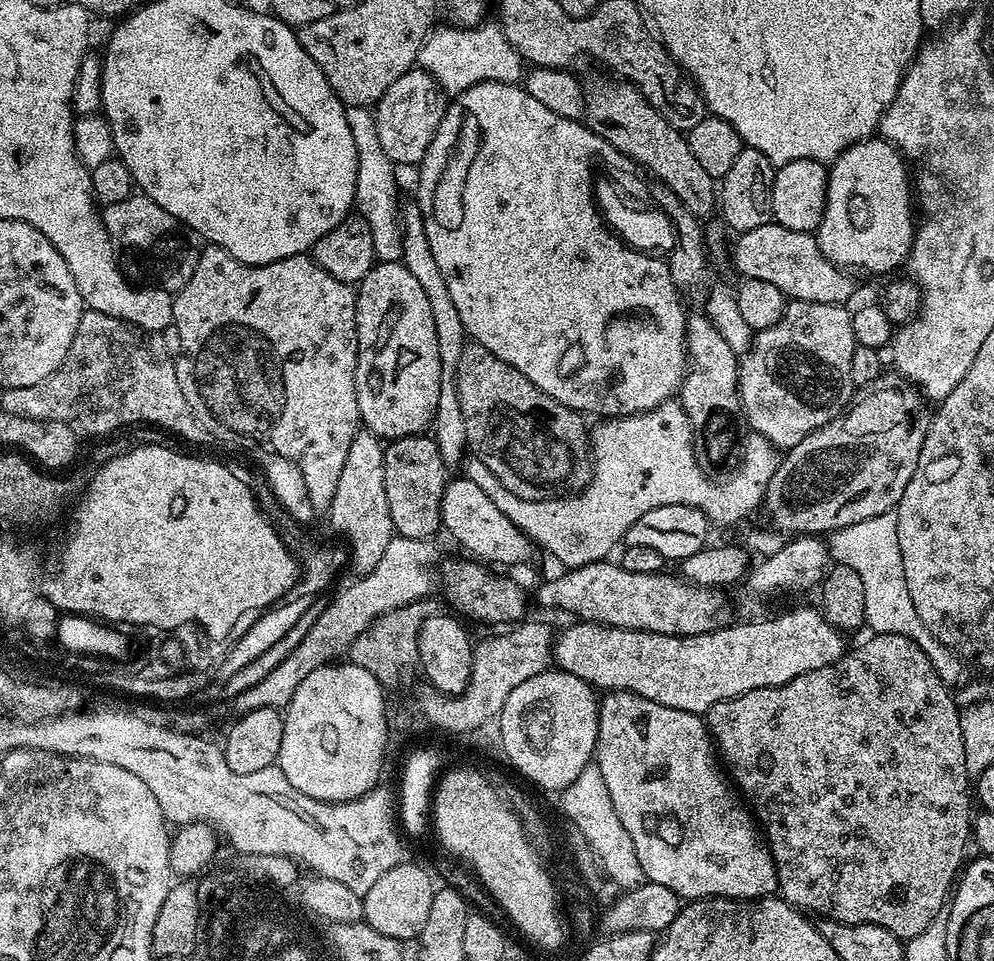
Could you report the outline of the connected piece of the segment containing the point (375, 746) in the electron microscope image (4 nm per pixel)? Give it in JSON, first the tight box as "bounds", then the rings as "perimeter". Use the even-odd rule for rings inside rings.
{"bounds":[278,662,390,804],"perimeter":[[[351,662],[324,664],[314,674],[310,674],[294,698],[290,698],[283,713],[284,729],[278,767],[286,774],[286,782],[294,790],[302,790],[315,800],[326,800],[340,804],[344,800],[359,800],[381,779],[380,767],[384,764],[384,751],[388,748],[390,731],[388,728],[389,709],[384,709],[386,688],[374,674]]]}

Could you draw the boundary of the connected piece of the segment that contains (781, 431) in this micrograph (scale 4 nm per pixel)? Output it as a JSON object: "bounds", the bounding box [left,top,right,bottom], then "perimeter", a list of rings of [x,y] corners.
{"bounds":[738,300,857,450],"perimeter":[[[805,300],[785,303],[784,316],[774,326],[755,333],[751,348],[738,360],[740,412],[748,419],[753,433],[766,438],[777,450],[787,450],[837,419],[853,399],[850,362],[857,347],[852,312],[845,305]]]}

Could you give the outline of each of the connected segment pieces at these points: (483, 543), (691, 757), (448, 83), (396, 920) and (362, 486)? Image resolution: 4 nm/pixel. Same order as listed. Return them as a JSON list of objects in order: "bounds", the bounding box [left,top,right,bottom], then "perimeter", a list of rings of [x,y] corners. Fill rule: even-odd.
[{"bounds":[440,478,534,565],"perimeter":[[[467,478],[449,479],[445,483],[440,522],[443,531],[448,531],[468,551],[465,553],[469,557],[489,565],[524,564],[531,558],[532,552],[534,553],[532,539],[522,530],[518,530],[518,526],[514,526],[514,522],[510,522],[510,518],[506,518],[498,510],[498,506],[494,506],[494,502],[490,502],[490,498],[482,494],[481,488],[474,486],[474,482]]]},{"bounds":[594,691,777,902],"perimeter":[[[609,691],[605,696],[608,697],[605,700],[603,697],[599,701],[600,717],[598,718],[598,738],[596,739],[594,763],[602,770],[602,778],[606,781],[606,790],[610,790],[610,802],[614,802],[614,810],[618,810],[618,819],[622,821],[622,826],[626,826],[626,834],[630,834],[630,842],[634,842],[634,854],[638,854],[638,863],[644,871],[645,881],[658,886],[666,886],[688,902],[713,896],[726,896],[733,900],[754,900],[757,896],[773,895],[777,891],[777,887],[772,849],[768,847],[753,813],[745,807],[741,797],[734,791],[733,785],[726,779],[725,773],[718,763],[718,753],[705,721],[697,713],[674,710],[670,706],[650,702],[650,698],[642,698],[633,692]]]},{"bounds":[426,22,521,94],"perimeter":[[[481,22],[475,28],[436,26],[428,33],[426,70],[440,83],[445,93],[459,94],[470,90],[470,86],[481,84],[484,80],[515,84],[521,79],[520,55],[512,49],[510,42],[506,42],[506,34],[501,30],[499,23],[488,23]]]},{"bounds":[363,862,434,942],"perimeter":[[[405,862],[394,866],[394,870],[386,870],[368,892],[363,893],[363,923],[369,924],[378,934],[386,934],[401,942],[415,941],[419,937],[422,926],[426,926],[426,918],[430,914],[430,902],[434,891],[434,883],[428,872],[420,864]]]},{"bounds":[326,430,394,574],"perimeter":[[[367,430],[357,432],[354,442],[350,442],[350,451],[346,453],[346,466],[342,466],[342,478],[338,478],[338,490],[334,493],[334,502],[327,510],[326,519],[338,535],[344,536],[342,540],[350,553],[351,567],[356,567],[360,574],[378,566],[394,535],[390,506],[386,503],[385,478],[384,444],[380,437]]]}]

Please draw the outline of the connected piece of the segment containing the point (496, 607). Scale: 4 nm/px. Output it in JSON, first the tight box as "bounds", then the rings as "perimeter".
{"bounds":[442,558,529,626],"perimeter":[[[464,558],[461,564],[456,564],[453,568],[446,569],[445,572],[442,572],[442,584],[444,580],[445,596],[443,596],[443,599],[445,601],[448,599],[457,608],[455,611],[461,617],[469,616],[470,619],[481,620],[484,624],[512,626],[517,622],[523,621],[529,615],[529,593],[527,596],[510,577],[495,576],[494,573],[487,572],[487,570],[492,571],[485,567],[483,563],[477,562],[472,558]]]}

